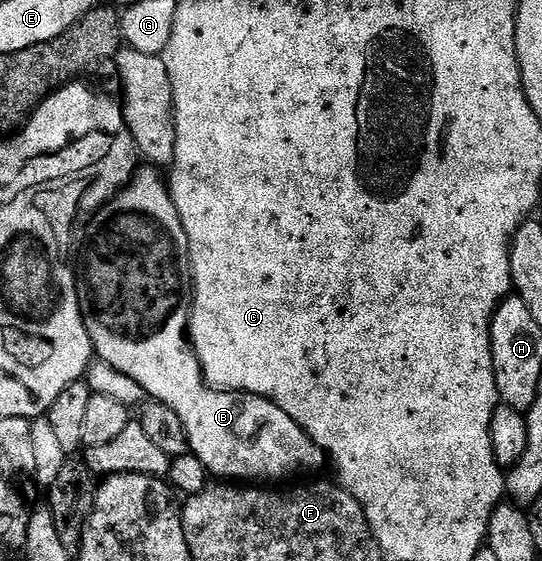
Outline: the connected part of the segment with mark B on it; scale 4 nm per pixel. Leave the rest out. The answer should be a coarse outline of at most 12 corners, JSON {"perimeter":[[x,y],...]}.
{"perimeter":[[158,168],[98,210],[93,353],[177,411],[208,474],[325,465],[277,403],[210,388],[191,252]]}

